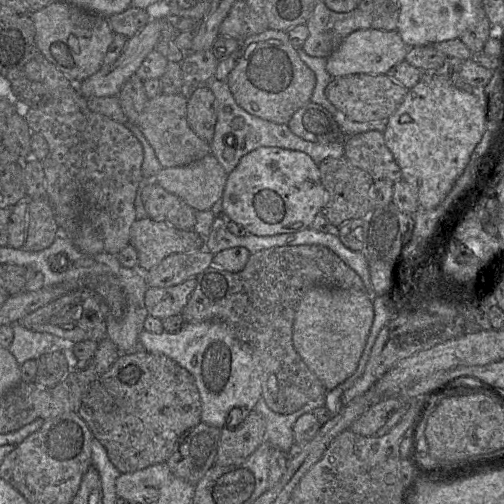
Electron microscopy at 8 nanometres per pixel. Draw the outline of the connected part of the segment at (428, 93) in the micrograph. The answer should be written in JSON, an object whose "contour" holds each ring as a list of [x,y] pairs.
{"contour":[[[426,72],[411,89],[399,107],[387,119],[384,140],[402,173],[412,188],[420,209],[437,207],[451,191],[457,178],[467,166],[471,154],[486,129],[486,110],[482,106],[481,92],[466,92],[434,72]]]}

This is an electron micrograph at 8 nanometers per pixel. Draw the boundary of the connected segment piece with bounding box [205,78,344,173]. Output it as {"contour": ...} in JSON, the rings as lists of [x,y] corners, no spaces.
{"contour":[[[213,78],[205,85],[214,94],[217,112],[214,134],[209,143],[210,154],[217,158],[226,173],[230,173],[245,154],[263,146],[302,151],[308,154],[316,164],[328,157],[344,156],[343,142],[315,143],[307,141],[295,135],[286,124],[274,123],[248,113],[236,103],[226,81]]]}

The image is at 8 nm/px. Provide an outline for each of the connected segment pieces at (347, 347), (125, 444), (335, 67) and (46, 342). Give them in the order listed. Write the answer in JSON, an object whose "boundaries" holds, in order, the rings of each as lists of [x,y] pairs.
{"boundaries":[[[[315,285],[301,298],[293,323],[293,346],[327,391],[343,383],[357,369],[373,320],[373,296],[366,290]]],[[[144,349],[120,354],[110,368],[89,385],[77,410],[121,474],[167,463],[182,435],[202,422],[201,411],[193,376],[166,355]]],[[[357,30],[347,36],[340,46],[326,58],[326,69],[332,77],[353,74],[385,75],[392,67],[405,60],[409,48],[396,30]]],[[[20,322],[12,325],[13,341],[8,350],[22,366],[27,360],[37,360],[41,355],[57,350],[57,345],[74,345],[57,336],[46,332],[36,332],[23,326]]]]}

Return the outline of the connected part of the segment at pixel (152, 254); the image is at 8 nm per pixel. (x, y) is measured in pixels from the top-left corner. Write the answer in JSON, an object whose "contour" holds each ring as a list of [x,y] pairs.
{"contour":[[[149,217],[133,222],[130,228],[130,243],[137,252],[137,266],[144,273],[173,253],[204,248],[204,239],[194,230],[177,229]]]}

